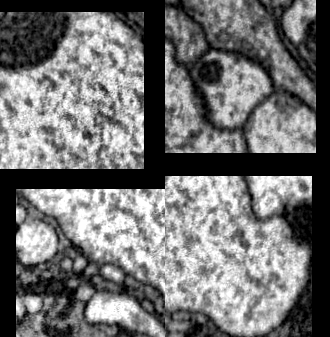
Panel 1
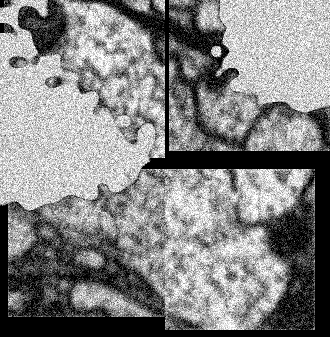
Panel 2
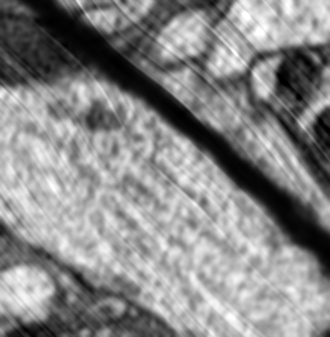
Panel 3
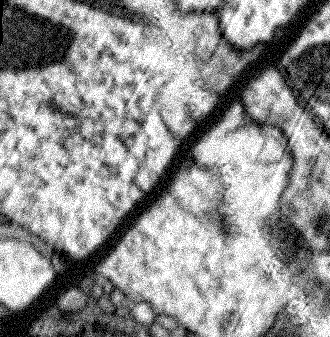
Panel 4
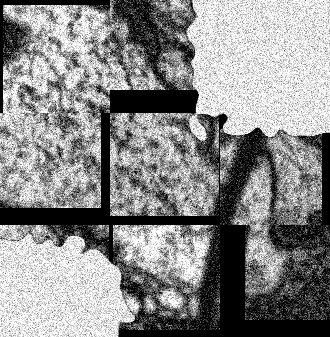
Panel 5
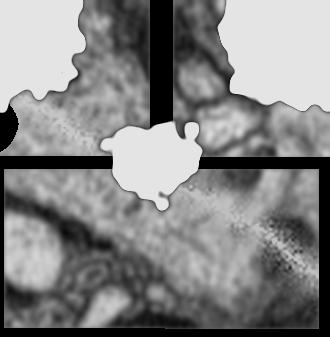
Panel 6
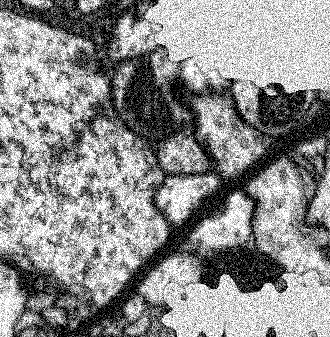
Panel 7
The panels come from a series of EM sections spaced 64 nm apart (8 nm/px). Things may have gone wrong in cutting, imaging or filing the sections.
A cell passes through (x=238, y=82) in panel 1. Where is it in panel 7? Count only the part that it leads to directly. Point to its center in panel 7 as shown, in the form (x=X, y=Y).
(x=185, y=197)

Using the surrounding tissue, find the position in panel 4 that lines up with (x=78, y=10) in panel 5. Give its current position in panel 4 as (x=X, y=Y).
(x=105, y=20)

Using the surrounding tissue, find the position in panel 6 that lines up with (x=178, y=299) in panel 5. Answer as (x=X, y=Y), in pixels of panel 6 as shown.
(x=164, y=294)

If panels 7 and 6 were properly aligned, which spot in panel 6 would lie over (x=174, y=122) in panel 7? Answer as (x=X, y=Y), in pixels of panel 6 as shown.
(x=196, y=54)

